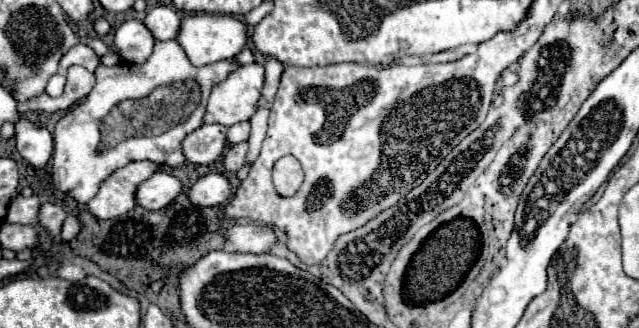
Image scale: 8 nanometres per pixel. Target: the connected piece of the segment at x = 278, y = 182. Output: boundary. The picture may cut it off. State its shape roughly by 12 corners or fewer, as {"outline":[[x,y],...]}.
{"outline":[[294,156],[276,162],[274,186],[294,196],[304,172]]}

